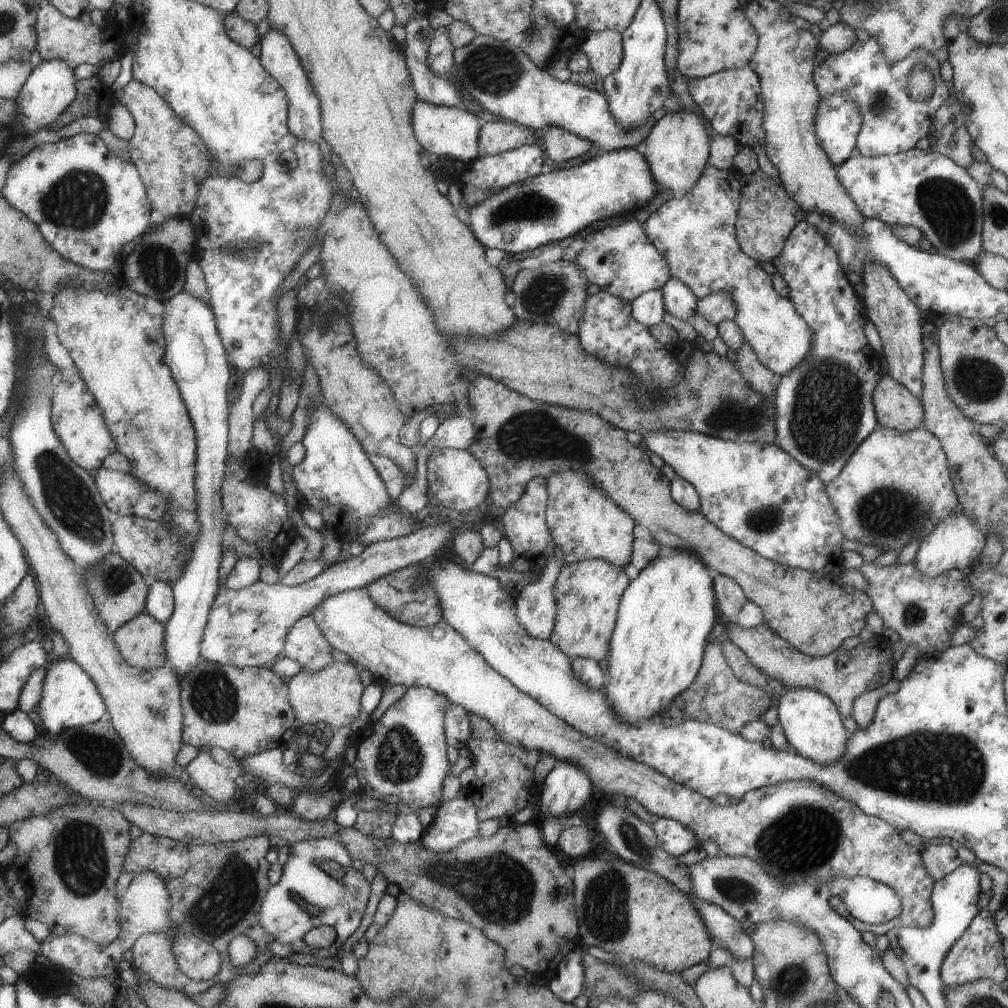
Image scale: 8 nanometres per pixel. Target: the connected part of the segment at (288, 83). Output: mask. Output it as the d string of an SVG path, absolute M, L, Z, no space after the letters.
M269 28L267 33L259 41L260 64L264 66L265 72L269 74L281 86L288 98L288 128L289 132L296 138L320 143L322 141L321 132L321 112L320 98L315 98L311 92L309 80L297 60L297 54L293 52L289 40L279 32Z

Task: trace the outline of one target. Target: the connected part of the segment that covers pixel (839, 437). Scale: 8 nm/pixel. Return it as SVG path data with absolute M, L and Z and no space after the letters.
M802 219L792 229L783 251L771 263L789 288L788 300L812 329L814 341L810 355L791 372L781 376L774 390L777 410L775 445L787 452L797 464L815 473L824 484L829 484L840 475L860 444L879 426L875 406L872 405L872 393L879 383L879 356L869 348L863 336L865 308L845 278L836 250L808 221Z

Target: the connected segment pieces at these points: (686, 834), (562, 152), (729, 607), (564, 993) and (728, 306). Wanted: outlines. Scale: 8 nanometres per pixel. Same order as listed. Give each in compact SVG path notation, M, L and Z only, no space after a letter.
M657 817L651 828L660 848L669 856L681 856L696 847L696 836L679 821Z
M559 126L549 127L544 130L542 140L545 154L554 163L577 158L577 156L585 154L593 147L590 141L575 136L575 134L570 134Z
M717 574L713 588L716 589L717 610L733 621L737 612L740 612L741 608L748 602L744 590L731 578L721 574Z
M581 947L567 952L557 966L555 974L547 981L547 986L564 1002L572 1002L583 990L583 964Z
M711 292L708 296L699 298L695 313L703 316L707 322L717 327L725 319L732 320L737 314L736 301L731 297L730 292Z

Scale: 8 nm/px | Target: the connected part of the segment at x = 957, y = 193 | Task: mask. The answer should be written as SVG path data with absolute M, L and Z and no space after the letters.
M916 148L880 156L854 153L836 166L836 176L864 218L876 219L889 226L897 224L919 228L924 238L931 243L932 252L951 260L974 264L983 251L983 189L967 174L965 167L957 165L948 157L930 149L921 151Z

